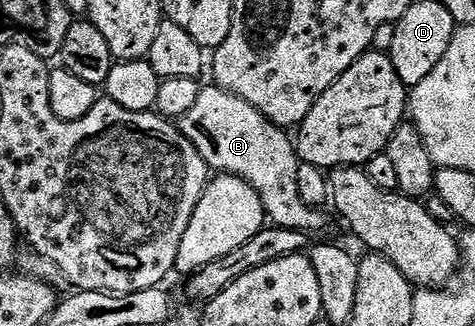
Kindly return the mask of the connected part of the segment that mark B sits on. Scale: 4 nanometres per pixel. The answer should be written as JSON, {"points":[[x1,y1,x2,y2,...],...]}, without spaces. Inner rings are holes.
{"points":[[214,84,204,85,197,96,197,104,193,104,193,108,189,108,189,112,185,112,185,116,178,119,177,125,179,133,190,140,193,148,197,148,197,152,201,152,201,156,207,161,208,167,212,171,235,174,254,188,263,205,264,215,274,225,299,230,306,235,310,235,311,230,326,228,328,211,305,204,305,200,301,200,301,196,297,192,297,172,301,163,292,135,290,138,287,135,290,133,284,127,275,126,267,121,264,114,257,112,257,108,253,108,253,104,233,96,228,90,222,90,221,87]]}

